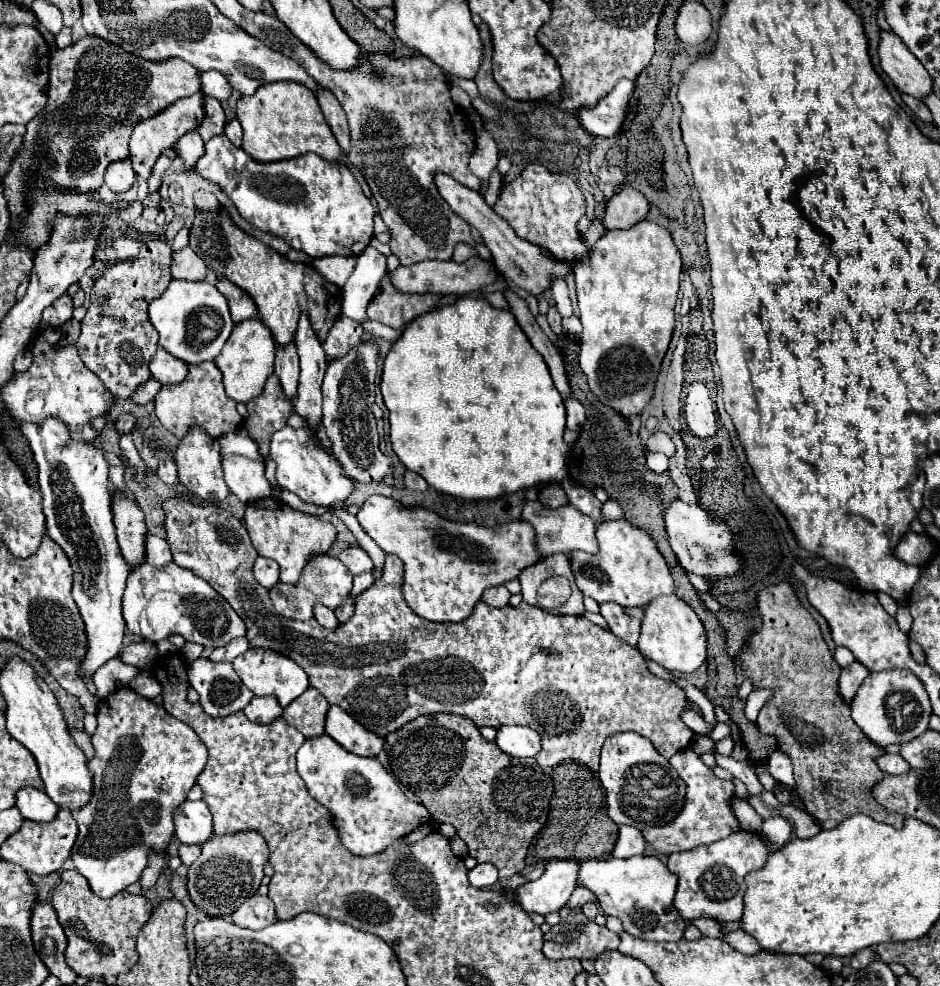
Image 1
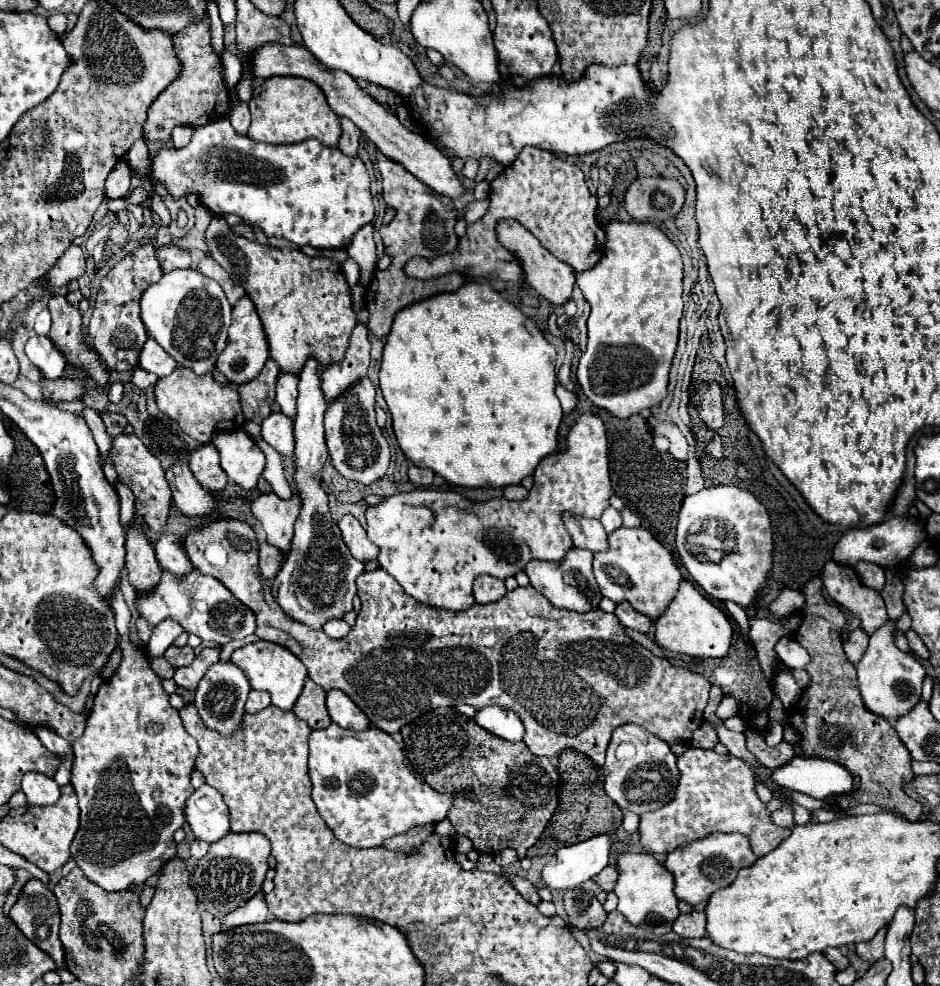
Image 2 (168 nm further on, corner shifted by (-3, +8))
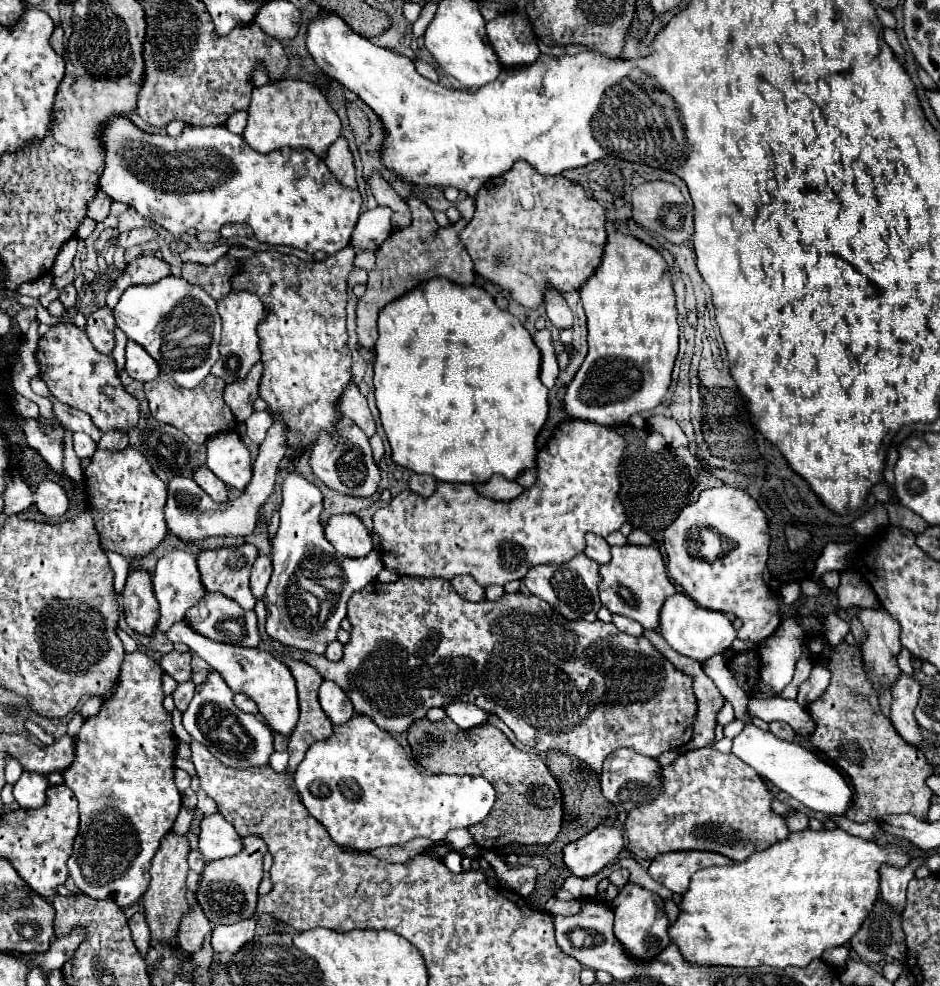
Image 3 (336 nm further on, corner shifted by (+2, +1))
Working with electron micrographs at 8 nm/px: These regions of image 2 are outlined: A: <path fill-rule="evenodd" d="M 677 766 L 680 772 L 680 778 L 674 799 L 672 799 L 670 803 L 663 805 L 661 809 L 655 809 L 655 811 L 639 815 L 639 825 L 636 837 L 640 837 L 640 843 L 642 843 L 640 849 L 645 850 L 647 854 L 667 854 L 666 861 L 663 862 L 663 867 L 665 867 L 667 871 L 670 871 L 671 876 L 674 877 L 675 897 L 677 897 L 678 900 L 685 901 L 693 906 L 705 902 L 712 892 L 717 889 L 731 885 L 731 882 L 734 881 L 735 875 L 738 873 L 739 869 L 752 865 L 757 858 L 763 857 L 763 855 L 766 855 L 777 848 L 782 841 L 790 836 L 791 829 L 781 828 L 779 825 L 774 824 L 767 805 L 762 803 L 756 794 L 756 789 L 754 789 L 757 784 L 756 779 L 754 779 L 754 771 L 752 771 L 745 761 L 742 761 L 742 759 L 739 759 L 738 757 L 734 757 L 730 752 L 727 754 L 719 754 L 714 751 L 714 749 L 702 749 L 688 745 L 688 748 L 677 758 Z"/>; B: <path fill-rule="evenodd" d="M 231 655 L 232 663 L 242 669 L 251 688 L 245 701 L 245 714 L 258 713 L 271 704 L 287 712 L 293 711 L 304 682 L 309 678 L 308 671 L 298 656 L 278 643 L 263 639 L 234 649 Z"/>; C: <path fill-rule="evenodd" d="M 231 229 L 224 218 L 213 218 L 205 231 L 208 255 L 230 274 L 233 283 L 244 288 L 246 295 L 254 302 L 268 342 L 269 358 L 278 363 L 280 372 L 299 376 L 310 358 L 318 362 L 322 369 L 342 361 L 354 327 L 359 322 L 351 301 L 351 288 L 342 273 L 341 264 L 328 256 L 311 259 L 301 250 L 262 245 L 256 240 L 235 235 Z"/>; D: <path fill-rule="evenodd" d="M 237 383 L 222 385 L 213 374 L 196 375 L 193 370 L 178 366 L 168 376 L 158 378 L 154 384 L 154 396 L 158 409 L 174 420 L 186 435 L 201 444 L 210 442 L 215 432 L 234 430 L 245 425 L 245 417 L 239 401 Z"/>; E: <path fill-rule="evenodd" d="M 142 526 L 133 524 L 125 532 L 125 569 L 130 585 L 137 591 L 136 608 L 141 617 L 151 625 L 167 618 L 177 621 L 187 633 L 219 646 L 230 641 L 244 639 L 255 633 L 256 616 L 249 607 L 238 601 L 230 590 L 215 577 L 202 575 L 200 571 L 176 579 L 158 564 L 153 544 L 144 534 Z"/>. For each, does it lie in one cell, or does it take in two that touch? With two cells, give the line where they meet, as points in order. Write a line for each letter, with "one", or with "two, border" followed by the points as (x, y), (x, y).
A: two, border (667, 854), (712, 832), (740, 832), (757, 857)
B: two, border (251, 690), (265, 691), (269, 695), (271, 703)
C: one
D: one
E: two, border (163, 570), (157, 585), (147, 594), (139, 595)

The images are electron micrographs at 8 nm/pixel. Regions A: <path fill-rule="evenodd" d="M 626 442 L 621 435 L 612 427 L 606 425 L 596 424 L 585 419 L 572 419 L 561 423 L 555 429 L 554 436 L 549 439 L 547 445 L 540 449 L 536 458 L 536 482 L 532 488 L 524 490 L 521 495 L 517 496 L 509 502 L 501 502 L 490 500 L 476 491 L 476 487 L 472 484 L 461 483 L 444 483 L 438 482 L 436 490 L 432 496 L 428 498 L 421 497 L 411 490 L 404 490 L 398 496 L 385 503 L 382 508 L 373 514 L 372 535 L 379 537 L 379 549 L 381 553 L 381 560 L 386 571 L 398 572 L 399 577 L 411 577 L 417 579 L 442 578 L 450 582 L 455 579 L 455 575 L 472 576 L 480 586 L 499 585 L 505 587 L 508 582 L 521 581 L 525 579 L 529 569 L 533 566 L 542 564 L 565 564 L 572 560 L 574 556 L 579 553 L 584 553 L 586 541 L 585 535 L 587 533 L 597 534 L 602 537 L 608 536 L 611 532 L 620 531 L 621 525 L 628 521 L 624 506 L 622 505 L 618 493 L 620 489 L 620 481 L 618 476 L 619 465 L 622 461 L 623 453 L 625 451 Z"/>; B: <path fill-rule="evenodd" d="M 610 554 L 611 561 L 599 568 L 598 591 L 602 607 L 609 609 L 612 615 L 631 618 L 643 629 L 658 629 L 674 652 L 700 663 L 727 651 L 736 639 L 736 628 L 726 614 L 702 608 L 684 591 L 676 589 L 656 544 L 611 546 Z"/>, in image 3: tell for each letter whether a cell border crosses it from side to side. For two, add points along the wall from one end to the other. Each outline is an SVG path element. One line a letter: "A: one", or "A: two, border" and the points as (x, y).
A: one
B: two, border (678, 591), (673, 593), (660, 607), (658, 628)

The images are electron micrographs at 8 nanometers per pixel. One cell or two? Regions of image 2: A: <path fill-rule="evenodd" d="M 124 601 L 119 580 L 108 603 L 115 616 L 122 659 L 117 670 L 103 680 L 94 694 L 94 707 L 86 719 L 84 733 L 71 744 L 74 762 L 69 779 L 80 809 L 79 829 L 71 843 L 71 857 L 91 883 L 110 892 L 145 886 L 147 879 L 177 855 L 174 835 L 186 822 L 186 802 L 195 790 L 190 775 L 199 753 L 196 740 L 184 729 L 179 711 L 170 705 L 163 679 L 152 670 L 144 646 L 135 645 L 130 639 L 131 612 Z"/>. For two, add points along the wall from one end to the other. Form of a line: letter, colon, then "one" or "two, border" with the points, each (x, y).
A: one

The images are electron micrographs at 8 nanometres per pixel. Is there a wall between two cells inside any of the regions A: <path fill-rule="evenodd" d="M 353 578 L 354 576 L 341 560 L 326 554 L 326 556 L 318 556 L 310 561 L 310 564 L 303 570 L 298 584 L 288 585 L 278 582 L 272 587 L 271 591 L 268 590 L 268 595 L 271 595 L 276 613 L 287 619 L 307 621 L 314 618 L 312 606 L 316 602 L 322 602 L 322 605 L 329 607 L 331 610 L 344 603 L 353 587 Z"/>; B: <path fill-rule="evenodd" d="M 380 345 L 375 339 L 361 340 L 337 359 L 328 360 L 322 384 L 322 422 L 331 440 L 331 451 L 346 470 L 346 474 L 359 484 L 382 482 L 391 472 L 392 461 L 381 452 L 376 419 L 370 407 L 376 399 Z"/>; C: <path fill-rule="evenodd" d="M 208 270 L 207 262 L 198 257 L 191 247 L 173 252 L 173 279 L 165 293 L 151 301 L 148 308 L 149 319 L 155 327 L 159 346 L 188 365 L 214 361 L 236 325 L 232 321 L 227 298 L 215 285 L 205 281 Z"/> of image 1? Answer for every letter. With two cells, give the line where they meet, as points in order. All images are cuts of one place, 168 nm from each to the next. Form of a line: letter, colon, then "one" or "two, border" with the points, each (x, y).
A: one
B: one
C: two, border (173, 279), (189, 280), (204, 281)

